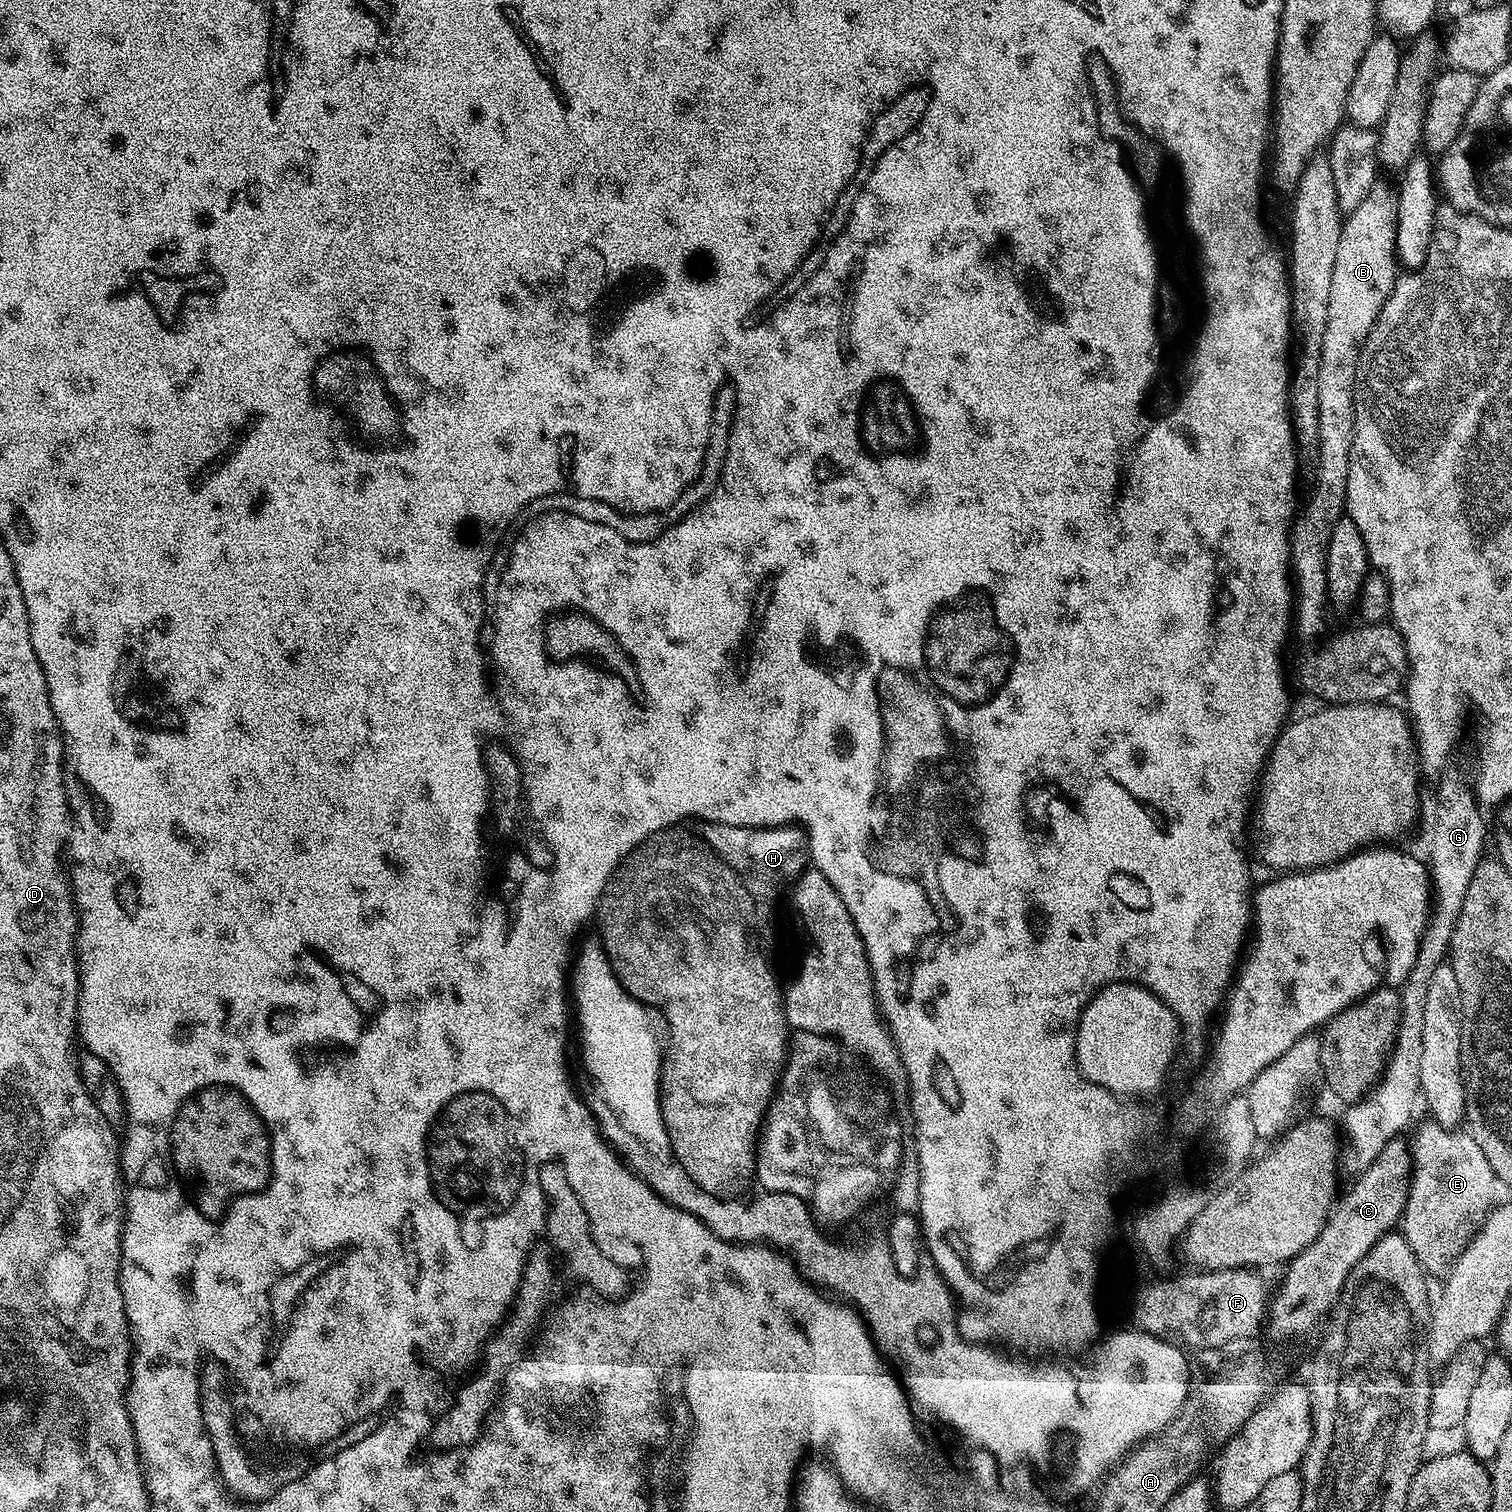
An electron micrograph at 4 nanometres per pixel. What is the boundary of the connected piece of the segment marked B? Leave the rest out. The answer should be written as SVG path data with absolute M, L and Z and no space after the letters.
M1377 182L1372 190L1370 190L1368 196L1362 200L1360 205L1350 212L1341 223L1340 234L1338 240L1337 257L1334 258L1334 273L1333 281L1330 282L1330 303L1329 313L1327 318L1327 328L1324 332L1323 346L1321 350L1321 360L1319 364L1319 375L1318 375L1318 408L1319 408L1319 450L1316 457L1316 464L1318 468L1316 470L1316 488L1312 494L1312 502L1308 506L1306 512L1306 518L1302 516L1297 517L1293 521L1293 525L1290 529L1290 541L1289 541L1289 555L1290 555L1290 572L1292 575L1292 581L1295 590L1294 598L1294 632L1304 640L1305 643L1312 644L1319 641L1324 635L1324 628L1326 626L1326 620L1324 614L1328 611L1328 587L1326 586L1326 550L1329 549L1330 537L1333 534L1334 526L1340 521L1341 517L1345 515L1347 509L1348 495L1346 494L1346 488L1349 486L1350 476L1350 450L1353 448L1353 434L1354 434L1354 422L1356 421L1356 378L1360 370L1361 352L1364 349L1366 338L1369 337L1370 330L1373 329L1374 322L1377 321L1378 314L1381 313L1382 306L1385 305L1386 299L1393 292L1393 288L1396 285L1397 279L1400 274L1400 268L1396 258L1396 238L1397 238L1397 193L1395 191L1389 191L1382 182Z

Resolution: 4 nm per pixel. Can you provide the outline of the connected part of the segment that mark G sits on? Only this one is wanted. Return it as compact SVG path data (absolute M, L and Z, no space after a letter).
M1449 771L1447 774L1441 775L1439 777L1440 785L1436 788L1436 817L1432 820L1432 845L1428 848L1427 859L1430 861L1430 911L1428 914L1428 919L1425 921L1424 934L1420 939L1418 954L1415 956L1414 966L1411 967L1410 974L1404 980L1400 988L1400 1020L1399 1028L1396 1031L1396 1040L1392 1046L1392 1052L1388 1058L1385 1068L1381 1073L1381 1077L1378 1079L1375 1087L1367 1093L1362 1099L1353 1101L1347 1108L1349 1108L1344 1116L1344 1128L1342 1124L1342 1130L1346 1132L1346 1140L1349 1144L1348 1146L1348 1158L1346 1160L1346 1166L1348 1169L1352 1170L1354 1174L1358 1174L1365 1170L1371 1162L1374 1161L1376 1156L1380 1154L1381 1150L1386 1146L1388 1141L1397 1139L1401 1134L1402 1130L1409 1124L1414 1110L1420 1098L1420 1080L1421 1080L1421 1062L1422 1062L1422 1037L1423 1037L1423 1019L1425 1017L1426 1010L1426 999L1427 991L1430 990L1430 981L1434 976L1434 971L1437 970L1438 966L1445 963L1449 952L1451 951L1452 945L1452 935L1454 934L1454 926L1458 922L1458 914L1462 914L1462 902L1466 898L1466 886L1470 886L1470 878L1474 878L1474 870L1481 862L1482 857L1485 855L1484 852L1484 816L1480 811L1482 811L1481 805L1478 803L1473 791L1471 783L1466 779L1463 780L1458 773Z

